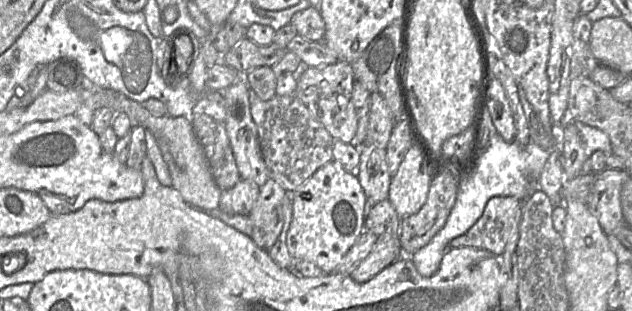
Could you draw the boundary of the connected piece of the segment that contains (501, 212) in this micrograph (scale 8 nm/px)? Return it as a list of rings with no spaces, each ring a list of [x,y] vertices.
[[[492,197],[486,204],[479,220],[462,236],[452,239],[450,248],[473,247],[484,249],[501,256],[512,234],[512,227],[520,225],[522,218],[522,200],[515,197]]]

